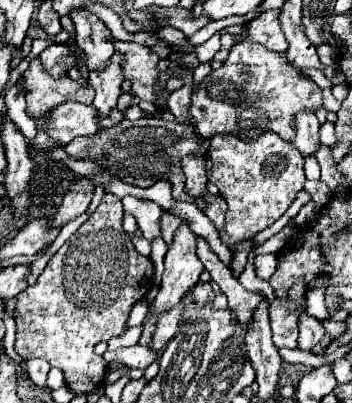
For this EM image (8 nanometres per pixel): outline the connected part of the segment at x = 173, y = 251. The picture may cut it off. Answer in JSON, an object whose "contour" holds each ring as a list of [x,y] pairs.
{"contour":[[[182,221],[182,225],[178,227],[178,231],[174,233],[174,241],[172,241],[172,245],[168,247],[164,265],[166,265],[166,269],[164,269],[164,275],[162,275],[162,285],[160,285],[158,297],[156,297],[154,303],[152,303],[154,315],[144,323],[144,333],[142,333],[142,337],[140,337],[140,345],[148,345],[148,343],[150,343],[158,315],[160,315],[162,311],[172,309],[174,305],[178,305],[178,303],[182,301],[182,297],[198,283],[198,277],[200,277],[200,273],[204,271],[204,265],[202,265],[200,259],[196,257],[196,235],[190,231],[190,227],[188,227],[186,221]]]}

